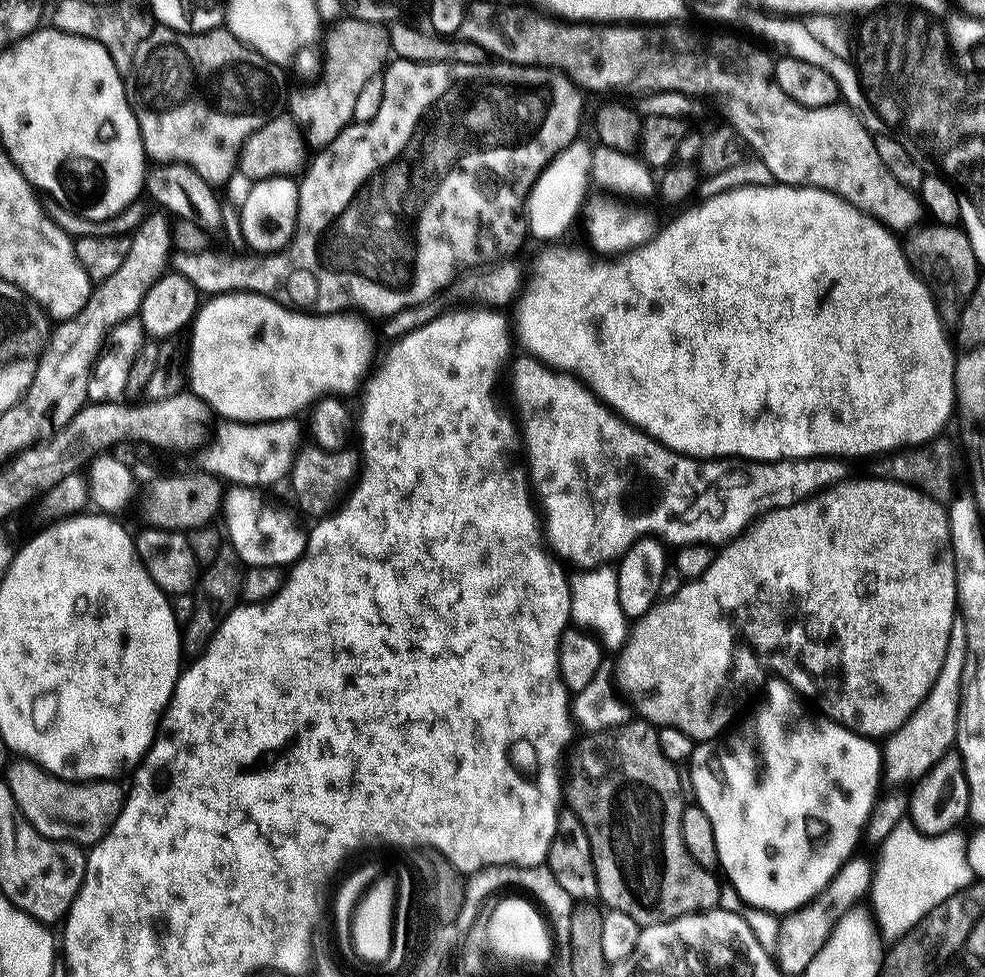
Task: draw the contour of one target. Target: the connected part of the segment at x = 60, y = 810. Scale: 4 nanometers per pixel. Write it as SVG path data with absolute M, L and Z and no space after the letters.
M13 759L6 770L6 779L20 813L38 834L51 840L67 840L81 846L97 844L120 812L121 797L116 797L107 783L69 782L50 774L32 760Z

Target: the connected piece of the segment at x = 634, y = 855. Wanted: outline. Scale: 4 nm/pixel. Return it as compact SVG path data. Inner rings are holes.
M636 718L617 728L608 728L605 732L593 732L581 735L581 737L581 740L579 737L571 745L566 756L566 779L562 784L562 796L567 807L580 819L586 830L586 838L590 842L592 861L596 871L596 891L599 903L605 909L613 908L614 910L622 910L622 914L630 914L630 918L637 920L641 926L645 924L665 924L667 920L673 920L679 916L688 916L692 912L709 912L711 908L717 907L721 903L719 882L712 877L715 875L709 869L698 866L698 862L694 862L690 850L686 850L686 842L682 838L682 814L686 807L684 792L680 789L682 772L677 765L671 764L666 758L666 754L662 754L662 746L658 746L657 729L653 725Z

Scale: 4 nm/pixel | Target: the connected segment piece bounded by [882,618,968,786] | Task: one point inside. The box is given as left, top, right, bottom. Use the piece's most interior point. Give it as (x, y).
(907, 755)

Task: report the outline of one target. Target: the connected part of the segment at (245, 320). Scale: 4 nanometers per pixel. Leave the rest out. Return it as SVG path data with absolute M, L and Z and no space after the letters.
M226 292L222 296L213 296L205 299L197 307L196 315L190 325L192 332L192 350L188 360L188 384L191 395L197 400L208 405L217 417L228 422L242 424L259 424L265 420L286 420L295 417L296 412L311 409L318 400L323 397L344 398L347 392L352 392L361 387L362 381L369 375L368 367L372 364L372 351L376 348L376 340L372 337L372 328L367 324L365 317L360 314L333 314L330 316L317 316L306 312L298 312L294 308L288 308L279 304L269 296L260 296L256 292Z

